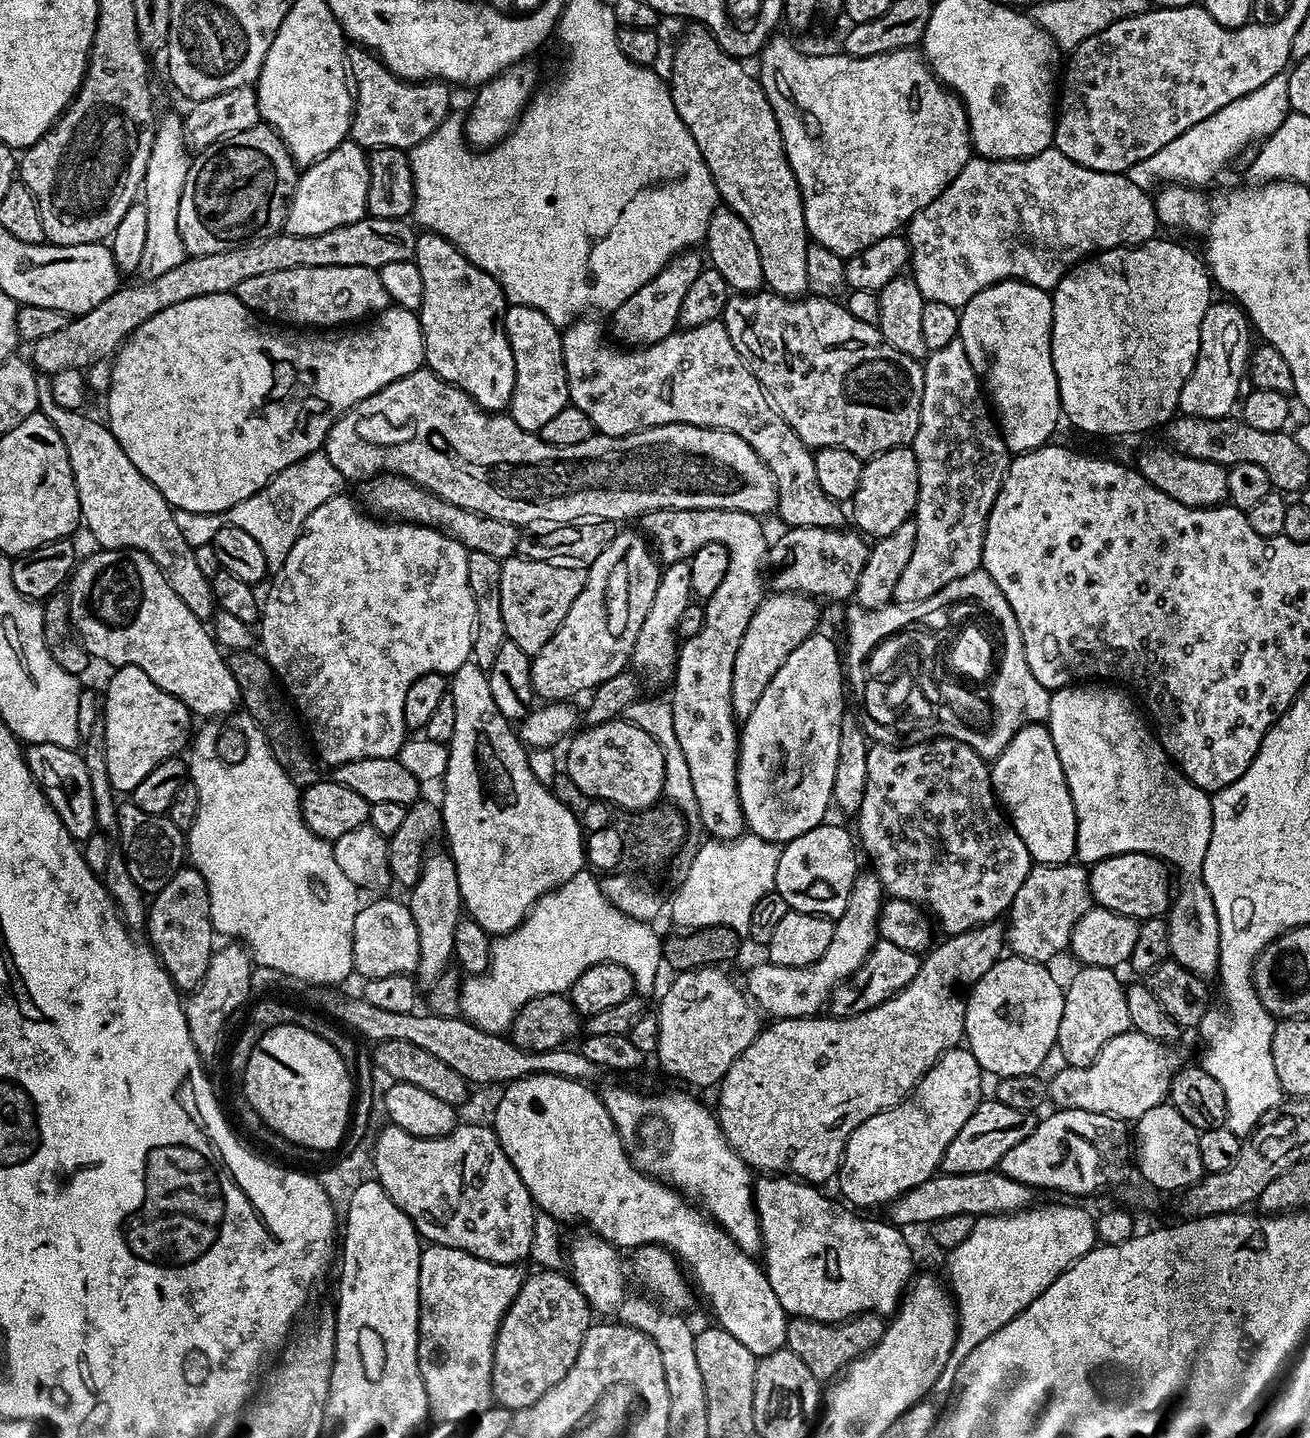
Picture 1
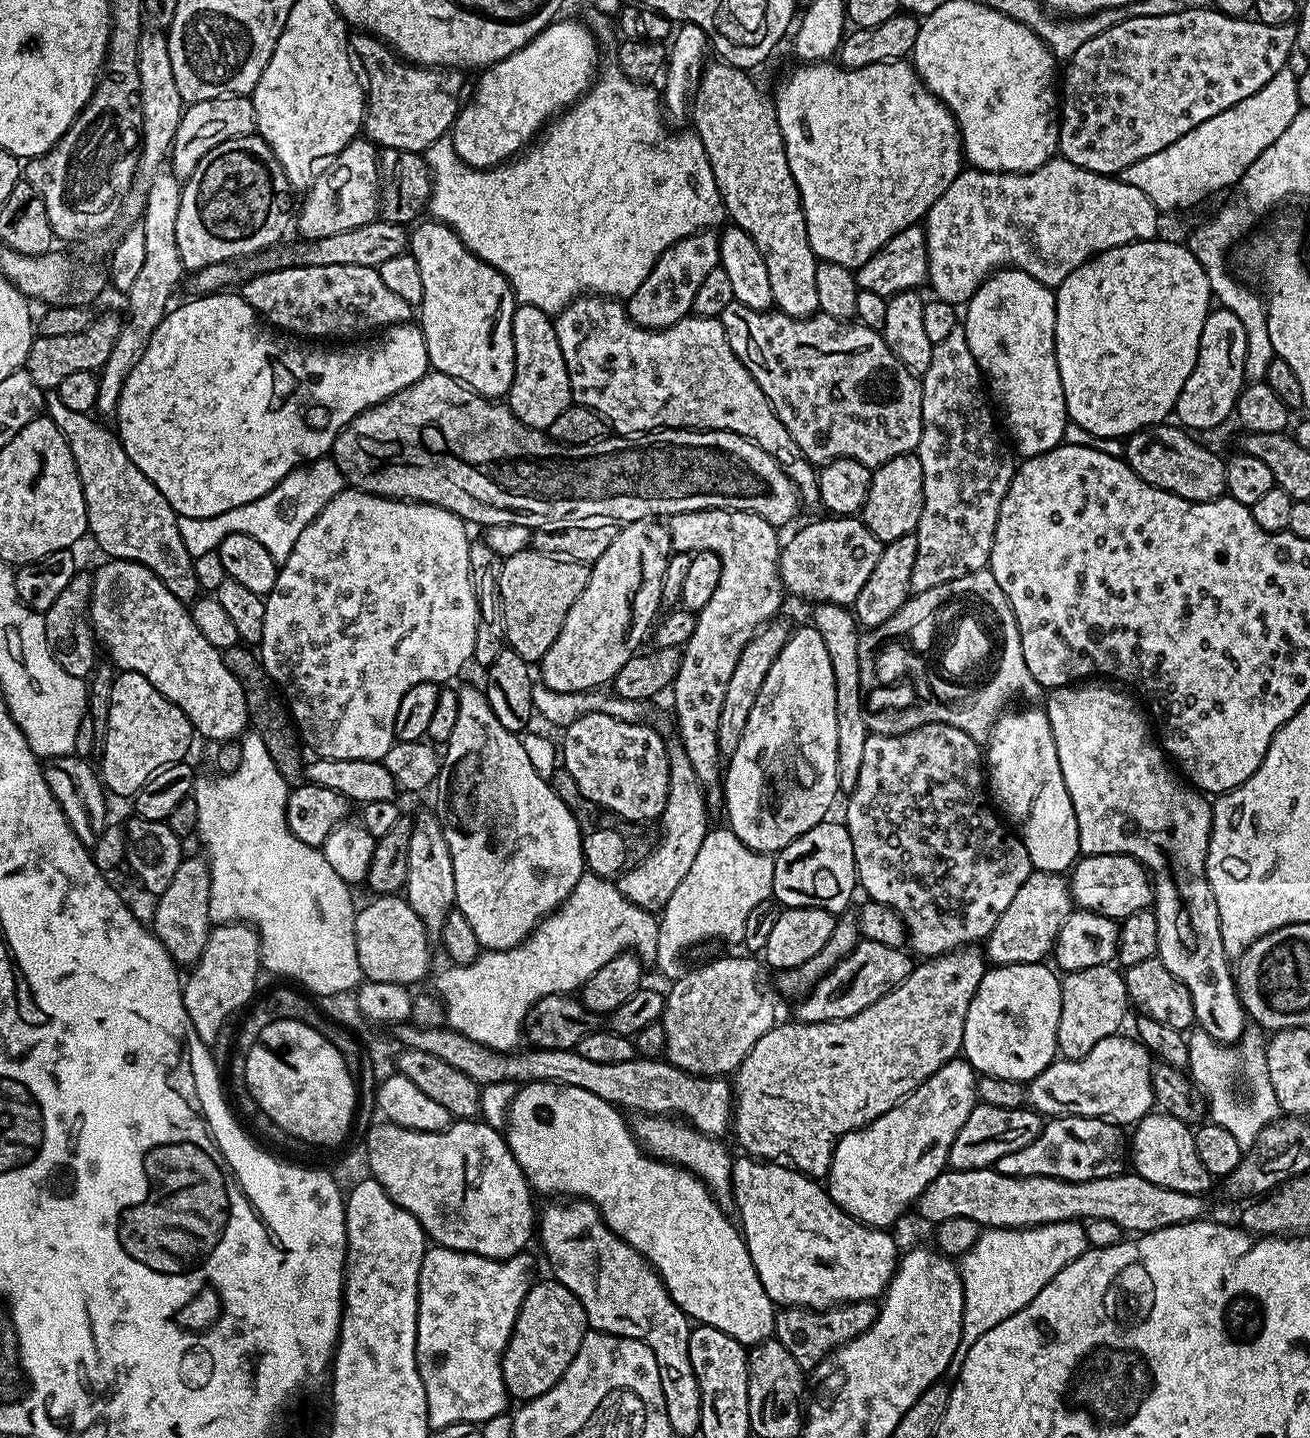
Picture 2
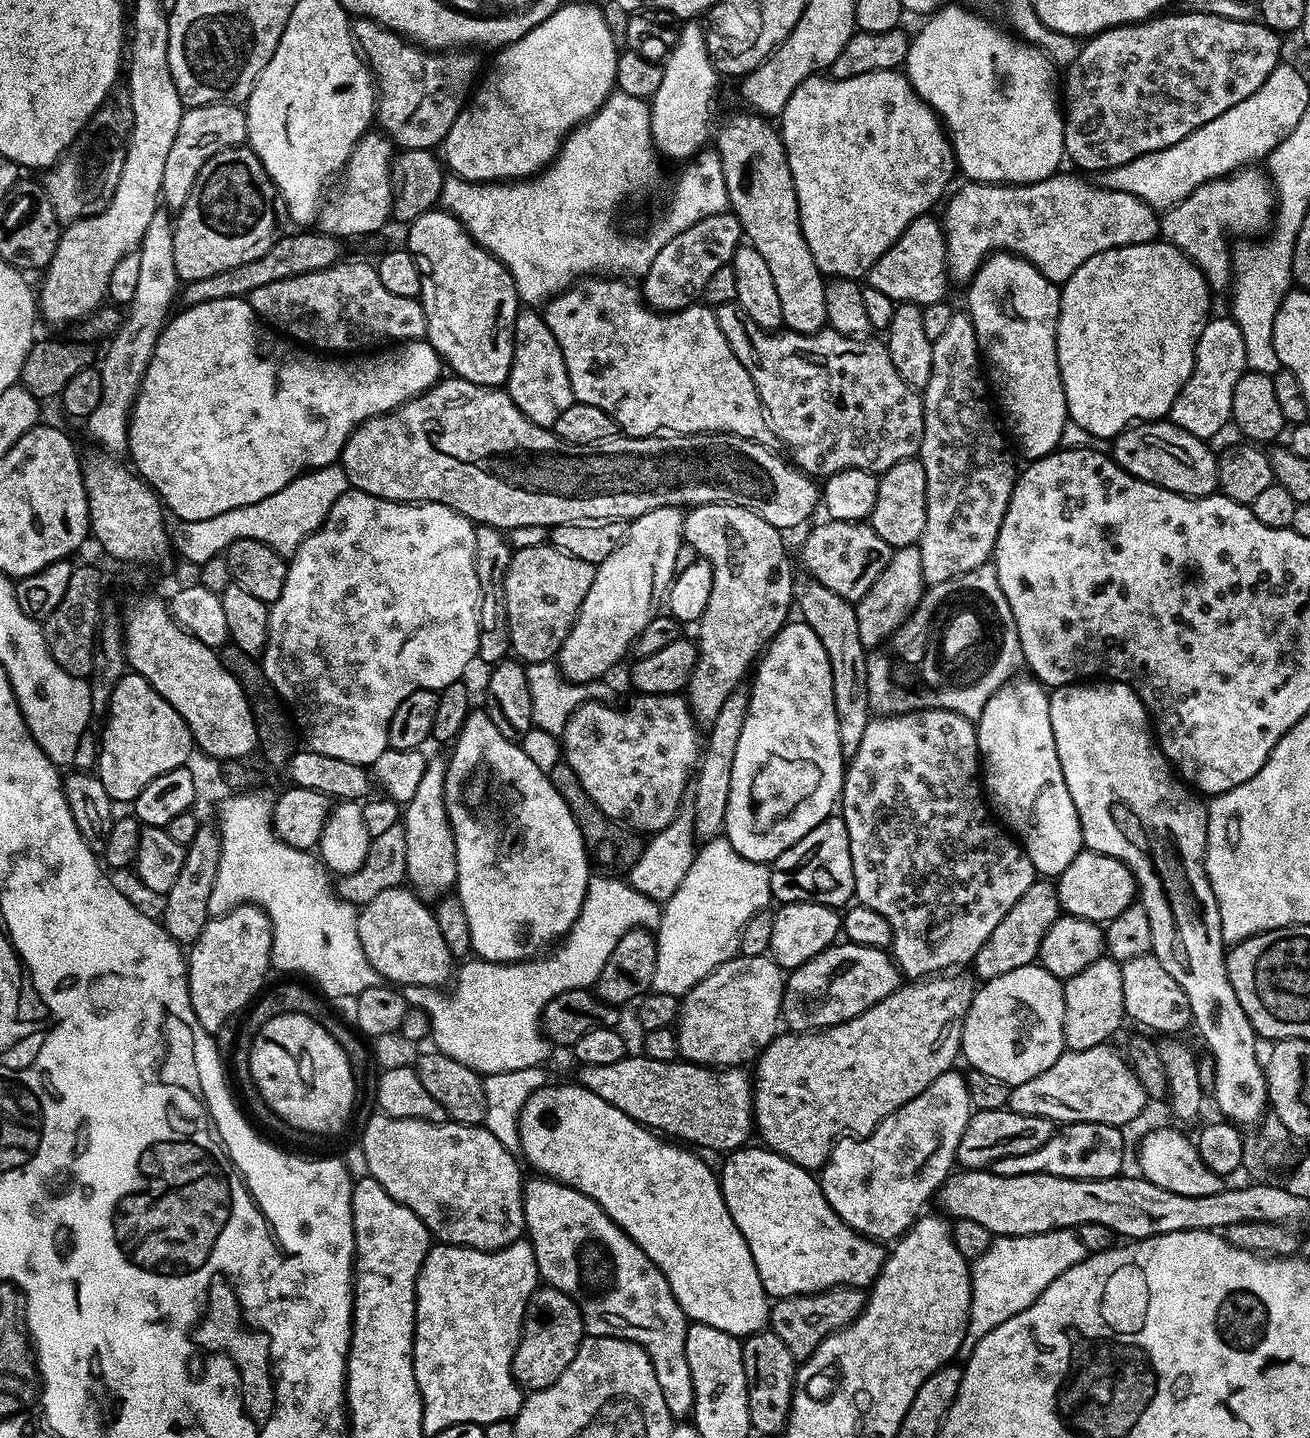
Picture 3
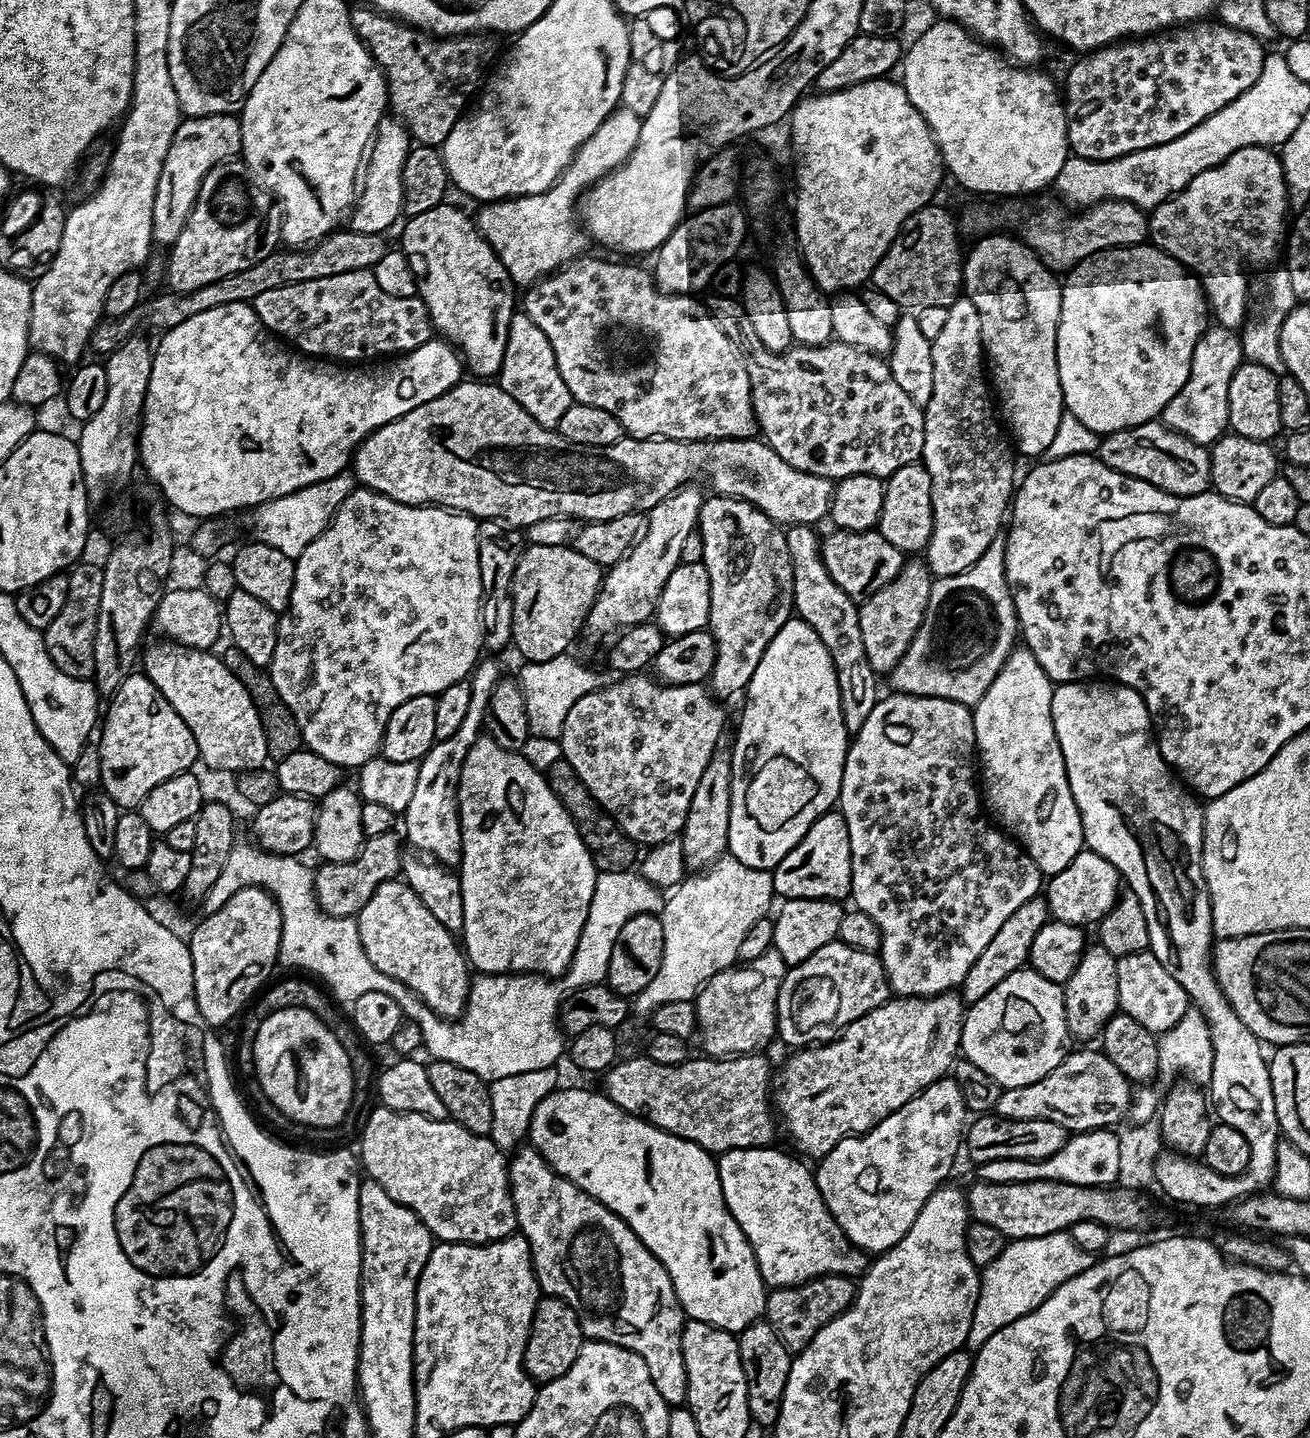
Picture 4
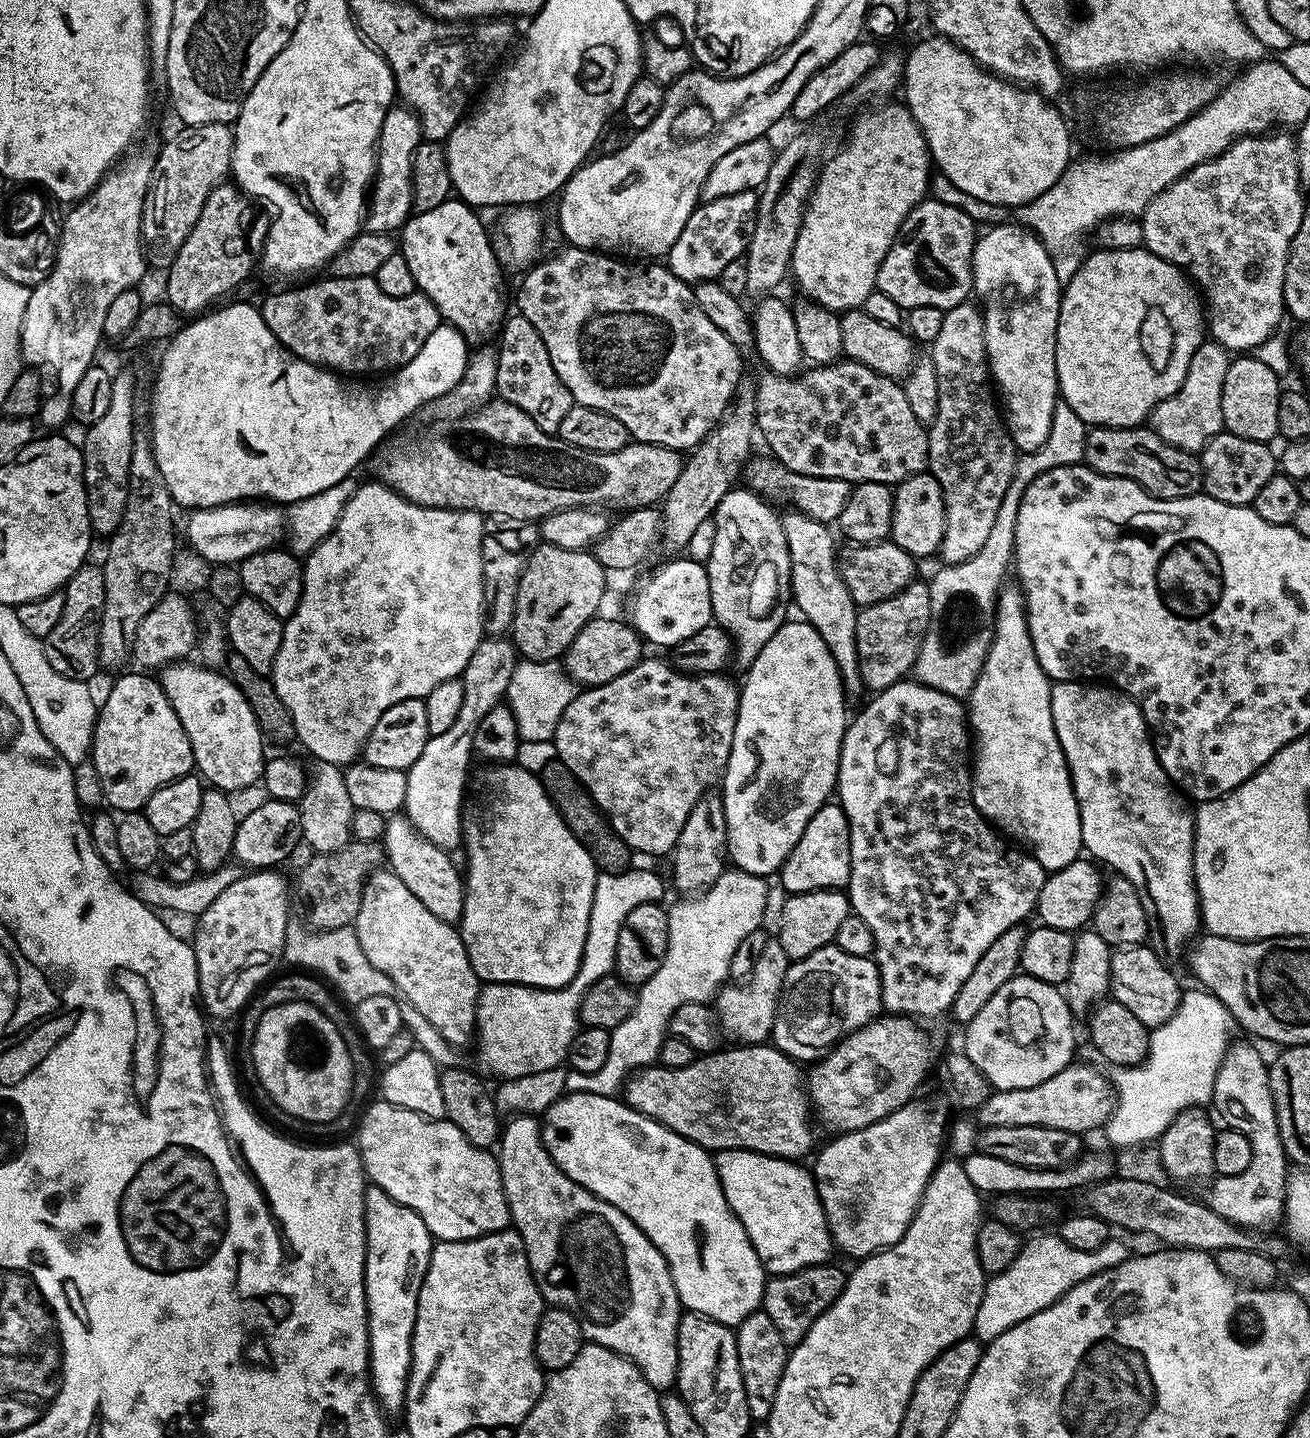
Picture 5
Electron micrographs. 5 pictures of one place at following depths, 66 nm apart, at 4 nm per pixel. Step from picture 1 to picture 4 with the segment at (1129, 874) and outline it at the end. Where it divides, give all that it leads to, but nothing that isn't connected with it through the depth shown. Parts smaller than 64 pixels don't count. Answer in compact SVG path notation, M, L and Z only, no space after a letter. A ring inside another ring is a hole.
M1082 850L1057 876L1051 877L1046 884L1046 899L1051 919L1067 924L1081 926L1095 925L1114 906L1122 891L1120 871L1102 858L1102 854L1091 850Z

